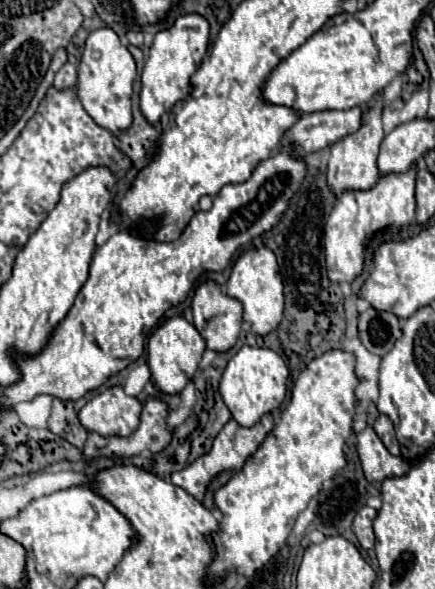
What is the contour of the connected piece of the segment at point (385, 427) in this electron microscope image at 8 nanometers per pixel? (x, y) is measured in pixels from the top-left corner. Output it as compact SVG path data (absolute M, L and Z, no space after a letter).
M379 415L379 417L377 417L373 429L375 429L375 433L379 435L379 439L383 441L383 445L387 447L387 451L393 453L393 455L399 455L399 443L395 441L395 429L393 429L391 421L389 421L385 415Z

